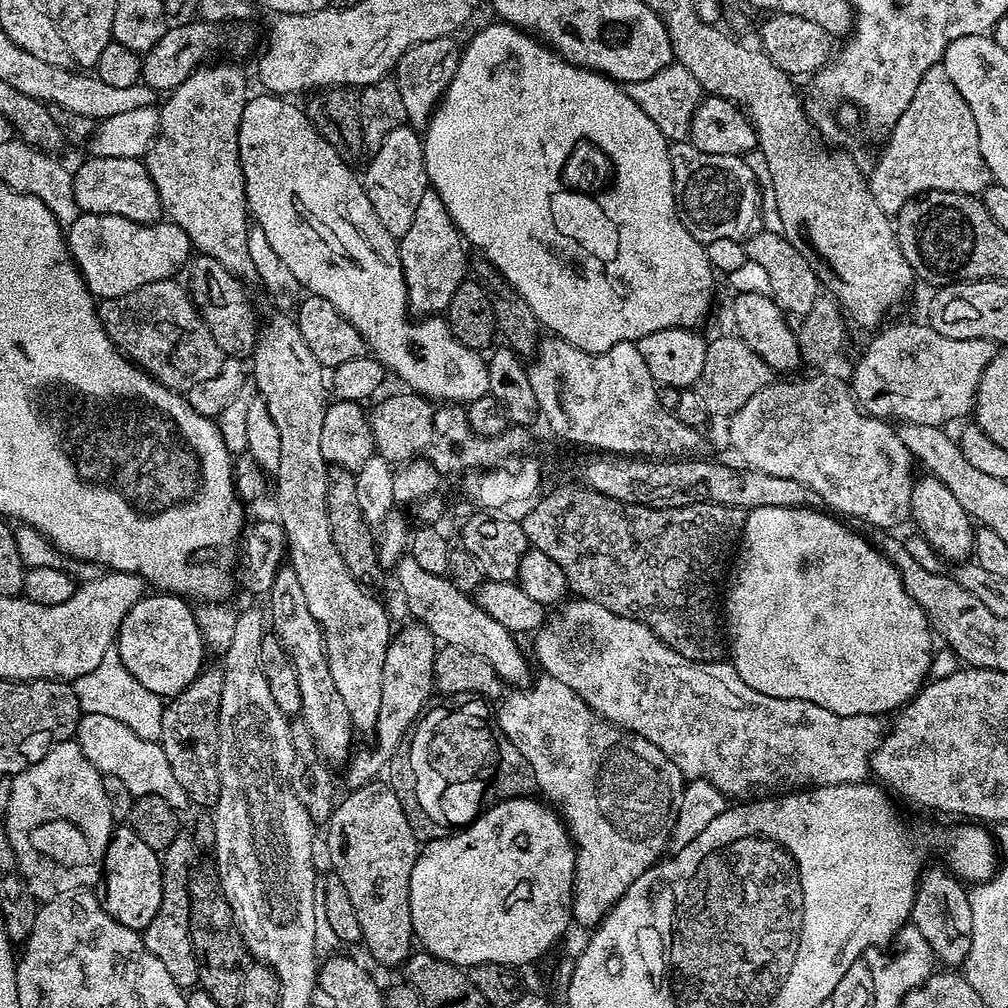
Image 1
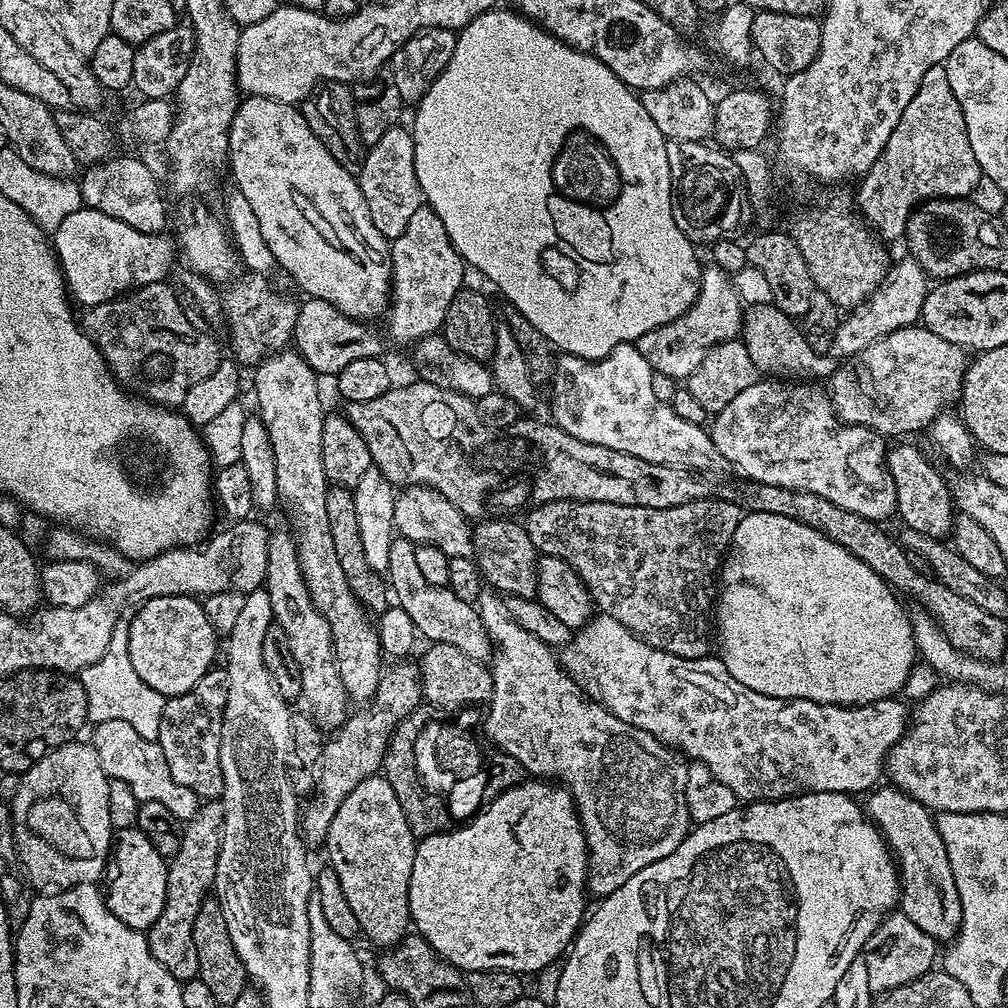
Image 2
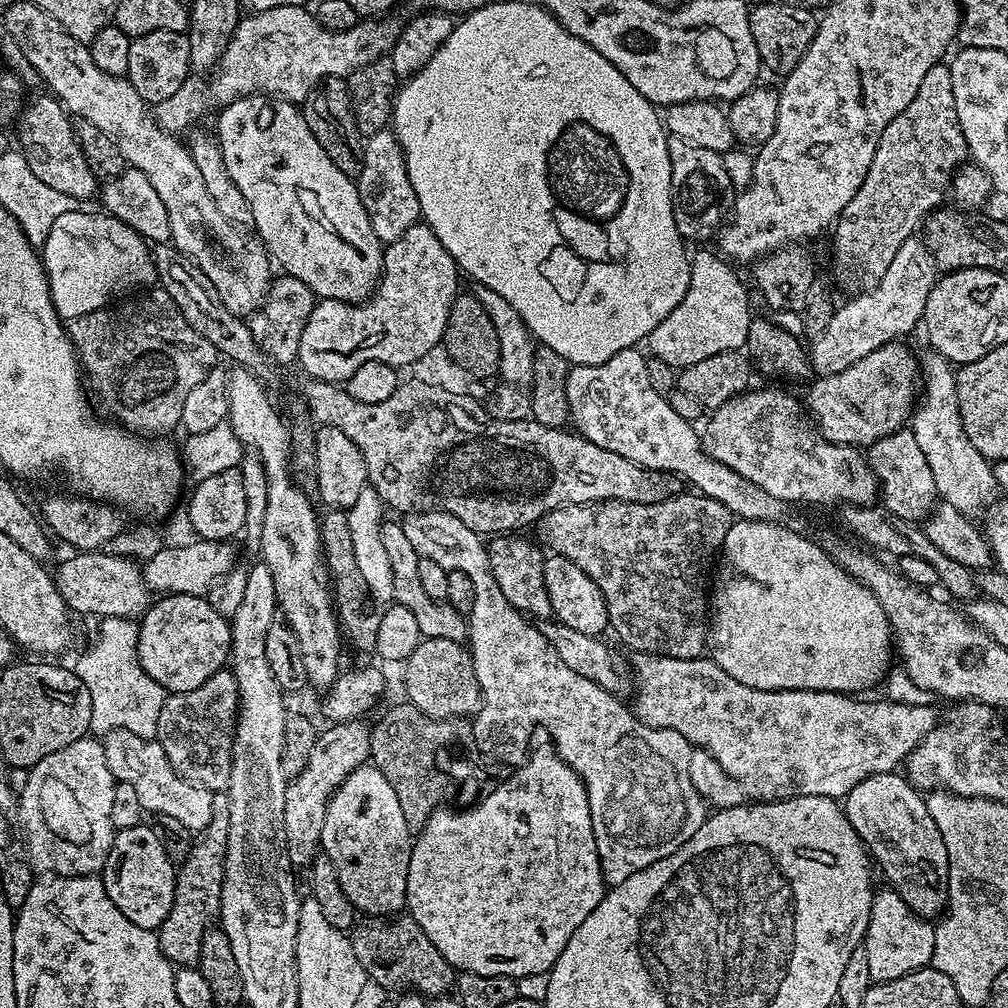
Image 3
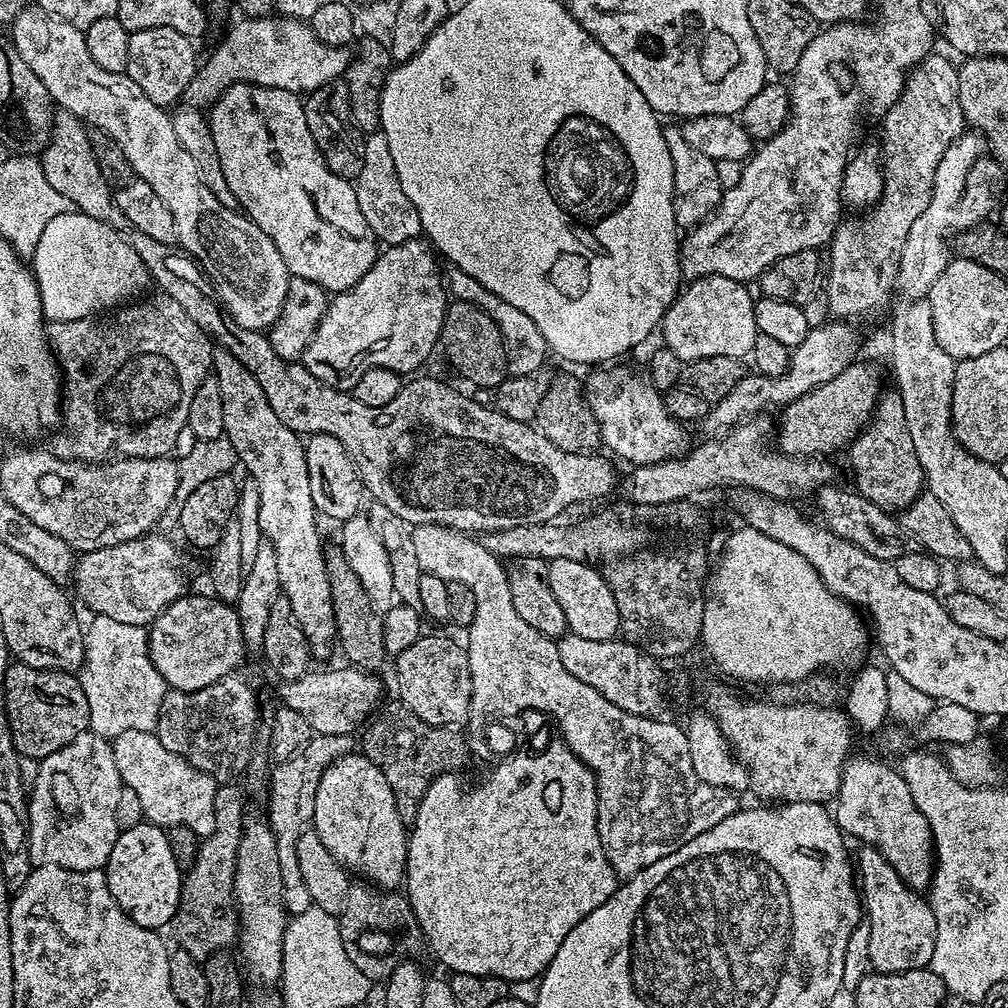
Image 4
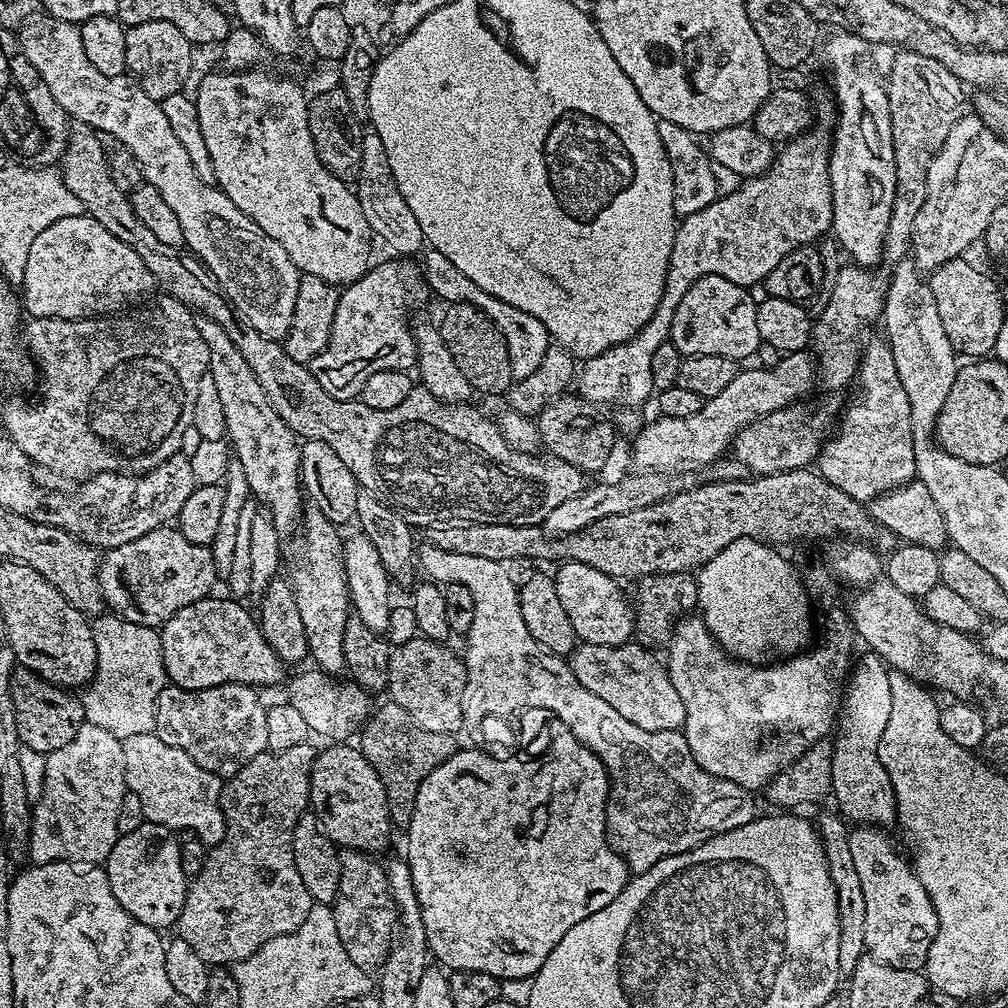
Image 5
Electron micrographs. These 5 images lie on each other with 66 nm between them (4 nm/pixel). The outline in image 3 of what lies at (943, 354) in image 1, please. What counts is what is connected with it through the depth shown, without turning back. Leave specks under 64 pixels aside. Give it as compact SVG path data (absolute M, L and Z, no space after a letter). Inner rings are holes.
M893 342L866 354L866 358L858 358L854 366L846 366L846 370L838 374L813 379L812 389L808 392L808 404L806 400L806 408L810 416L812 411L811 419L825 440L835 444L870 446L875 440L889 436L892 432L901 431L909 423L914 411L912 379L915 376L917 379L918 360L912 357L911 350L904 345L904 342Z

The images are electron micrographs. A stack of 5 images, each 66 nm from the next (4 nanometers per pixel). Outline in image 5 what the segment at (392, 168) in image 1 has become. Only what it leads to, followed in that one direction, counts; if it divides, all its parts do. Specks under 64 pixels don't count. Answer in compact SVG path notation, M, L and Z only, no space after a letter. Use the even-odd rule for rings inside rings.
M371 130L365 131L360 137L362 142L362 166L354 181L354 191L360 200L362 214L366 214L366 222L372 227L373 233L380 236L393 248L393 253L408 258L419 253L426 241L422 234L422 226L418 226L418 218L406 206L406 198L398 190L398 182L394 182L394 174L390 174L390 162L386 162L386 150L382 146L382 138Z

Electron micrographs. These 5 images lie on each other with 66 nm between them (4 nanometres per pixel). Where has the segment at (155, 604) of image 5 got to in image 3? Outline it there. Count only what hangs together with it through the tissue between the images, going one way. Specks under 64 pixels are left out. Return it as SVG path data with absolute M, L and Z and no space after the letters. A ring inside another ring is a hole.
M80 550L68 554L57 568L54 579L58 594L73 613L81 612L84 616L127 616L139 618L148 610L150 593L144 573L137 561L127 556L111 556L107 550Z

